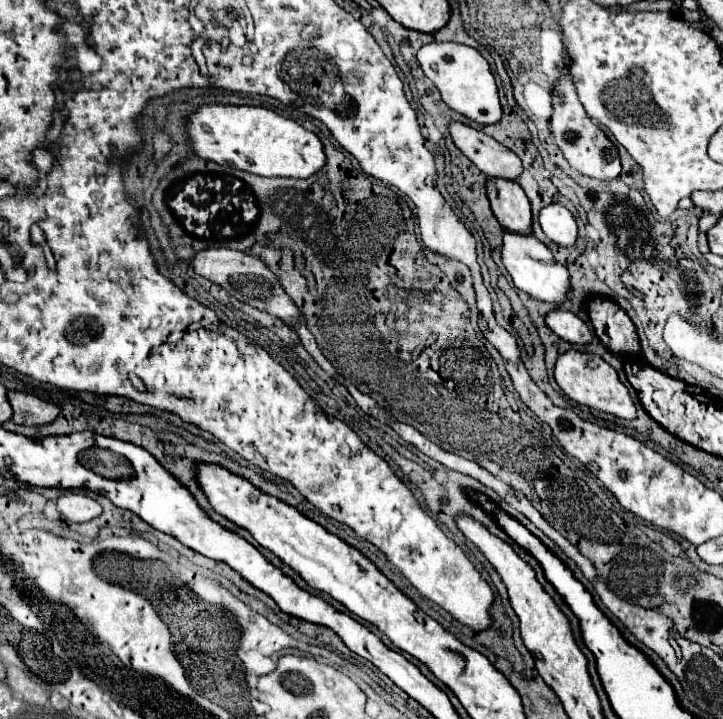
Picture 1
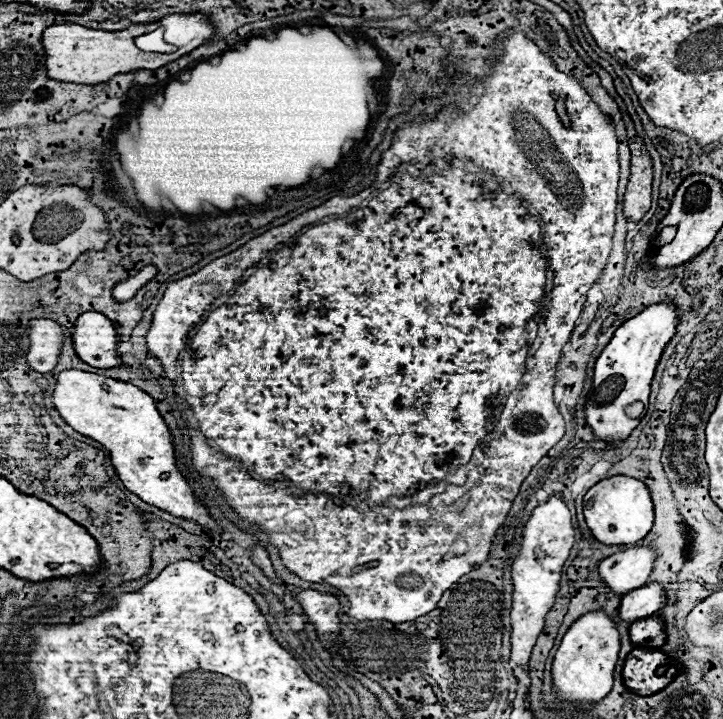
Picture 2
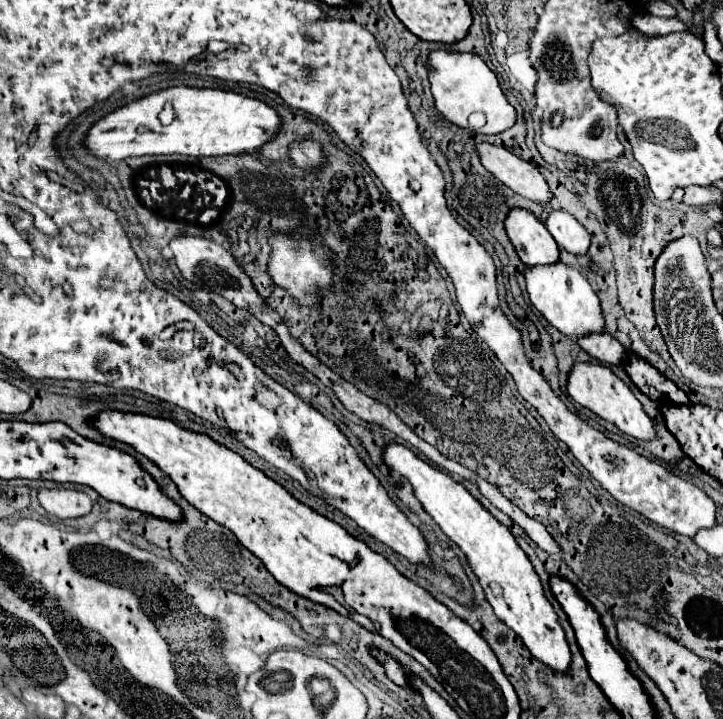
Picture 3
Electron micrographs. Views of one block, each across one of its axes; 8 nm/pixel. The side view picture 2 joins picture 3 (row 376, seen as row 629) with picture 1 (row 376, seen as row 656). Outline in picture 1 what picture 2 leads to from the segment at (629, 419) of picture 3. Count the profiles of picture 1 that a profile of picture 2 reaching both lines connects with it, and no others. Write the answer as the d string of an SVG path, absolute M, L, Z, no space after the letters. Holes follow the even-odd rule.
M570 348L558 356L554 366L554 378L556 378L556 384L564 390L564 394L576 400L578 404L584 404L620 418L628 418L628 420L636 416L636 406L628 394L628 388L618 380L616 370L610 364L606 364L600 356L592 356L588 352L578 352ZM588 360L594 360L596 368L588 368Z

